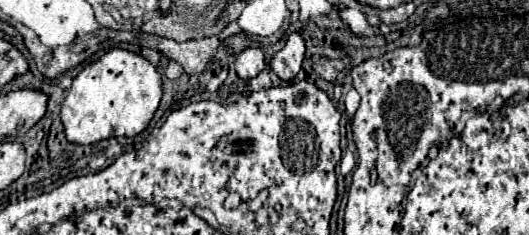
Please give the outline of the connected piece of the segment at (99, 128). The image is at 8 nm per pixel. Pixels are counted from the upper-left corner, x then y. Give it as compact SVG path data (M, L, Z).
M110 49L72 79L60 111L66 139L70 143L90 145L110 137L134 137L148 127L160 99L162 81L156 67L138 53Z

